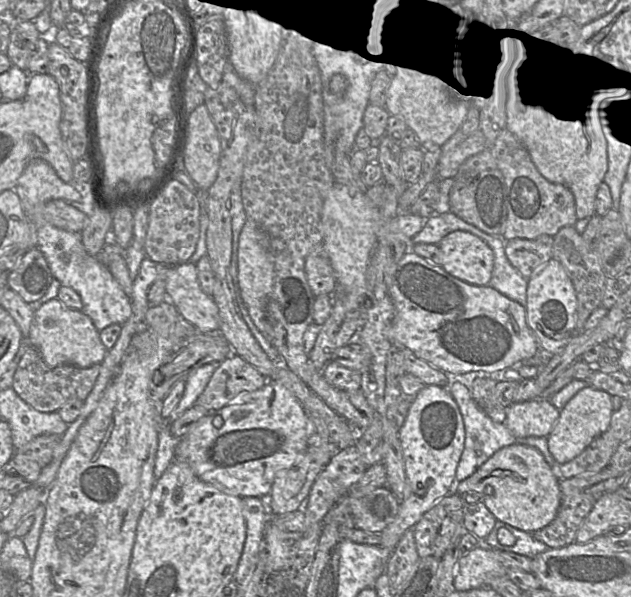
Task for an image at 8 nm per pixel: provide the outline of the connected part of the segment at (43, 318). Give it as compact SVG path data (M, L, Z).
M59 298L51 299L35 310L28 339L50 367L65 364L81 368L101 365L108 353L90 317L82 310L68 307Z

